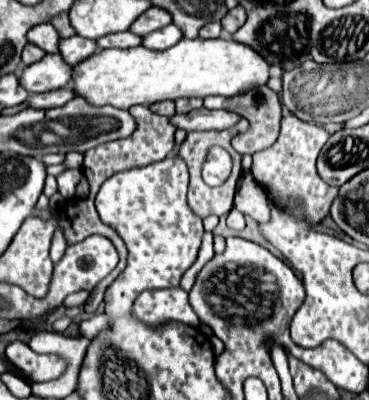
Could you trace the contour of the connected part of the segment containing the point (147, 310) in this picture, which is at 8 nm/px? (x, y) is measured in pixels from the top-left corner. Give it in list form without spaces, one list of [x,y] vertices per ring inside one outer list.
[[[182,288],[152,290],[142,294],[142,300],[134,304],[134,316],[148,326],[160,326],[164,322],[176,320],[188,326],[198,326],[200,320],[188,304],[188,294]]]

